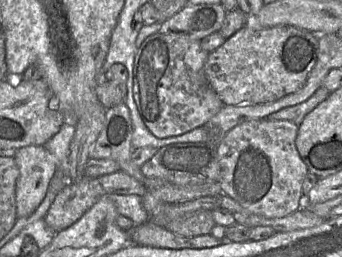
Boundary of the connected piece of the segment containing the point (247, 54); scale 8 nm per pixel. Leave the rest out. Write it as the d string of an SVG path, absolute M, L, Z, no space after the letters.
M280 25L259 30L243 27L210 52L204 71L211 88L224 106L262 104L297 92L302 88L317 60L318 35L294 26Z

